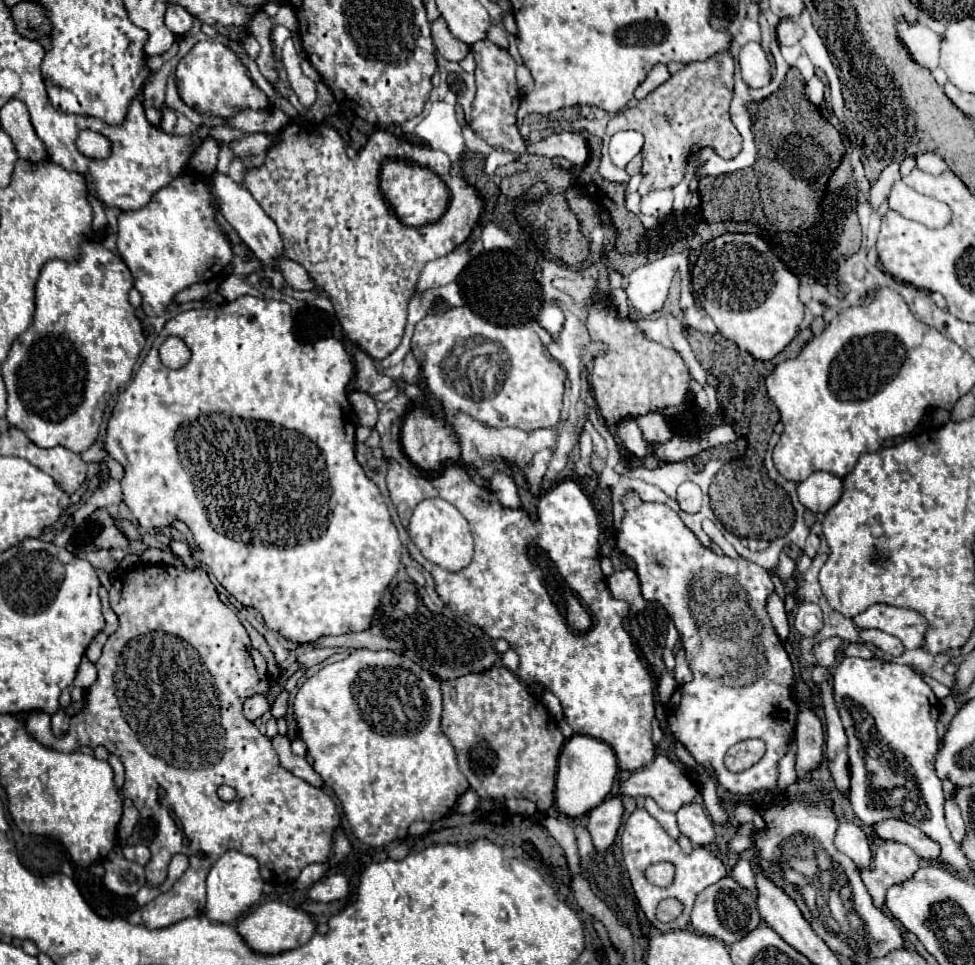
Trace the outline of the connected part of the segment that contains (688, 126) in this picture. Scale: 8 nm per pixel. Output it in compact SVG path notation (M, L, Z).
M721 53L715 55L703 63L689 63L685 69L673 73L661 87L653 89L645 99L637 101L635 105L619 111L615 117L609 119L607 123L607 135L617 133L619 129L635 129L645 137L641 155L643 155L643 165L641 165L641 185L649 191L653 189L667 189L675 187L677 183L683 181L685 167L691 155L699 153L705 147L711 147L719 157L723 159L733 159L741 151L741 135L731 123L729 117L729 101L733 97L733 57L731 53Z

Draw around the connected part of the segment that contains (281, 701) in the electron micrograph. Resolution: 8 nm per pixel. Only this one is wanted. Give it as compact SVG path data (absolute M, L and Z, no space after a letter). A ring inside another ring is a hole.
M281 691L281 695L275 699L275 703L271 707L271 713L275 719L281 719L281 717L285 717L285 711L287 711L287 691Z

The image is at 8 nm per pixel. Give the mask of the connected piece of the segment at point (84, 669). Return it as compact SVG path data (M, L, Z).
M83 657L81 665L79 665L77 679L75 679L73 685L75 687L81 687L81 689L89 689L95 681L97 681L97 669L95 669L95 665L87 657Z

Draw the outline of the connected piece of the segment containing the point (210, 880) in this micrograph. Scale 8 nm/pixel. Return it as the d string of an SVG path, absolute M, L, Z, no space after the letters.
M227 851L221 855L221 859L213 865L207 877L207 905L205 905L205 917L217 923L235 923L243 917L247 909L251 909L255 903L259 903L263 895L263 879L259 873L259 863L255 857L239 853L239 851Z

